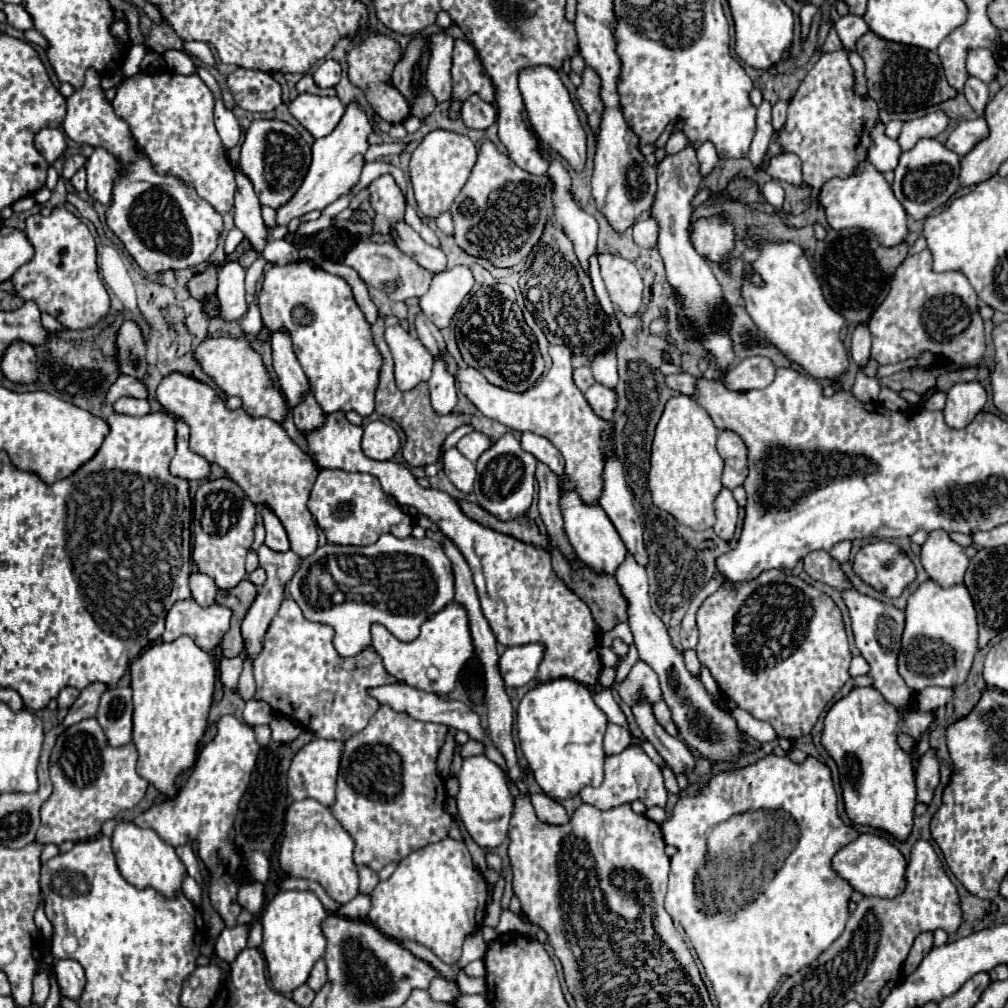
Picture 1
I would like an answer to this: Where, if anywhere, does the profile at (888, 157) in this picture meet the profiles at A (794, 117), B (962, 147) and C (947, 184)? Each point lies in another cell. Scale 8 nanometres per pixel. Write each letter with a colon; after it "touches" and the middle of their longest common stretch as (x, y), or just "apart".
A: touches (871, 139)
B: apart
C: touches (898, 162)

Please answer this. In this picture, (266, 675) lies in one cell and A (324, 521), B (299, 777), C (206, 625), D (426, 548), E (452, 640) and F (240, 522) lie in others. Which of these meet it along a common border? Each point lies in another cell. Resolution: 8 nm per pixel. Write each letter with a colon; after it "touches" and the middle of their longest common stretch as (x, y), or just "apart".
A: apart
B: touches (329, 739)
C: apart
D: touches (329, 626)
E: touches (383, 664)
F: apart

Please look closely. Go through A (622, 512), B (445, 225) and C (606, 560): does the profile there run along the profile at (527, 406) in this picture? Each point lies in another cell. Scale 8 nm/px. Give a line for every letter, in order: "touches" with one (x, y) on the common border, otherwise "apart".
A: touches (601, 472)
B: apart
C: touches (580, 496)

